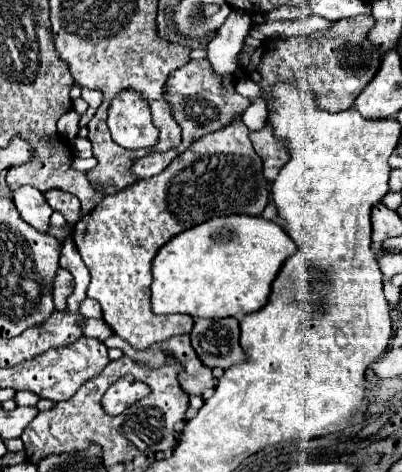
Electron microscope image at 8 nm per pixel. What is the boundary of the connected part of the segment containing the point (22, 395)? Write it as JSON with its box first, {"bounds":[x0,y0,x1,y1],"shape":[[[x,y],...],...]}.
{"bounds":[16,392,40,406],"shape":[[[16,392],[16,404],[18,406],[36,406],[38,402],[40,402],[40,396],[38,394],[34,394],[34,392]]]}

